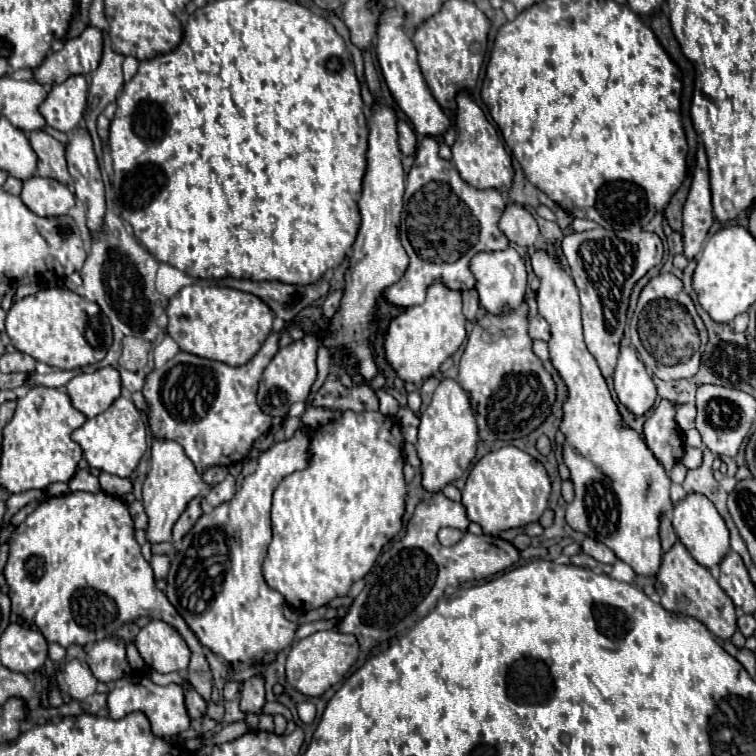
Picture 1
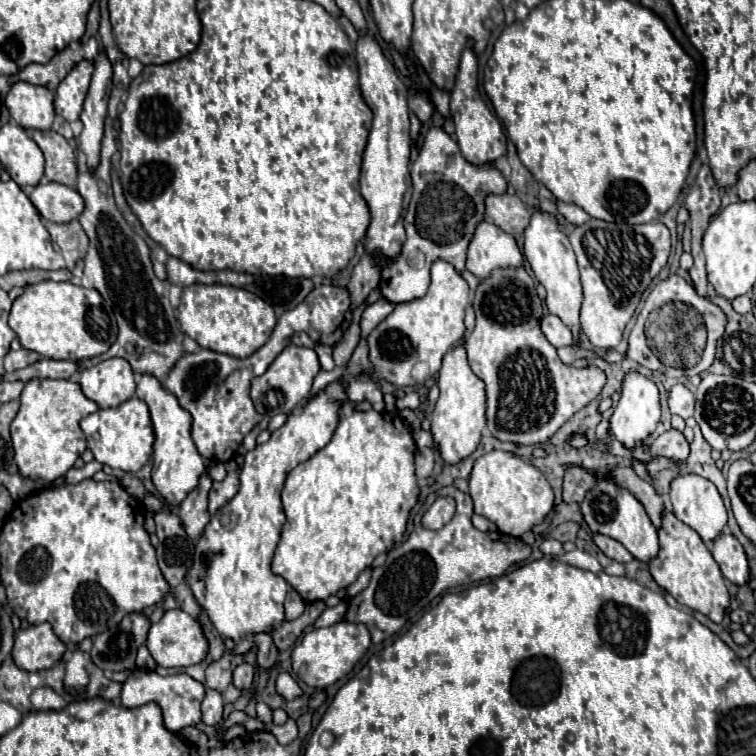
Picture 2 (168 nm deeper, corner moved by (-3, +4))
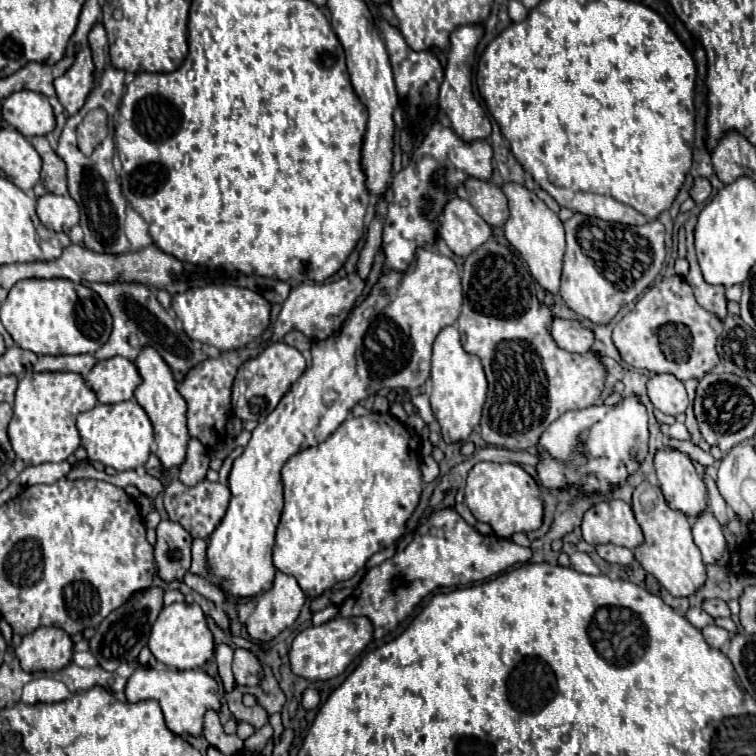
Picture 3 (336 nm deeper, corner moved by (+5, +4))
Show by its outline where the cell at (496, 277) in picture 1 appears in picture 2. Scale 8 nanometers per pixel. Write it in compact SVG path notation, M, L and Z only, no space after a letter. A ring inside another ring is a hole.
M482 220L468 244L466 268L478 278L484 278L492 268L506 266L522 266L522 252L516 240L494 222Z

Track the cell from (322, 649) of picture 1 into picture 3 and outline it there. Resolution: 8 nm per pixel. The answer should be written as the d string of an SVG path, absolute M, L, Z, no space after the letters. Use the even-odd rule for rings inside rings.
M334 618L322 626L302 630L290 648L290 670L292 674L306 680L330 680L342 674L350 662L368 646L372 640L372 624L368 618Z

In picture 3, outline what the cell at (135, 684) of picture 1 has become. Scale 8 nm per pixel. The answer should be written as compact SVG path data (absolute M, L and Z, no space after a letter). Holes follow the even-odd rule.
M140 666L126 682L124 688L128 702L140 702L140 700L156 700L162 706L162 714L166 720L166 726L178 734L178 736L200 736L202 734L202 716L208 708L218 710L218 684L214 678L210 678L204 670L170 670L170 668L144 668Z

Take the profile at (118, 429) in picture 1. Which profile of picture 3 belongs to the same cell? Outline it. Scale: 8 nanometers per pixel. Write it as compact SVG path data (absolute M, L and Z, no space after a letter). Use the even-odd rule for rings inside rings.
M126 400L120 404L96 404L92 410L78 416L78 432L82 446L88 452L88 460L102 462L116 472L134 470L144 466L150 456L150 446L154 442L154 430L144 408L136 400Z

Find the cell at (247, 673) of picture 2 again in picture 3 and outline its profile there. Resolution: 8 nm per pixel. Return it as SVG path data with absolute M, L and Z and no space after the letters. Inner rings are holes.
M244 648L234 650L232 672L234 672L234 678L236 678L238 686L256 686L262 680L260 660L252 652L248 652Z

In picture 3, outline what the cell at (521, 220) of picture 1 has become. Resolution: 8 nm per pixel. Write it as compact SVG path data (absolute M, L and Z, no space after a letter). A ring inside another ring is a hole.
M468 178L464 184L464 192L474 210L482 216L490 226L504 226L508 220L508 198L502 188L482 182L476 178Z

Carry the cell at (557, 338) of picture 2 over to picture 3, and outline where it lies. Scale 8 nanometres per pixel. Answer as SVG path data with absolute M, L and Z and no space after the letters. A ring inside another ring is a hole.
M554 318L550 334L554 338L554 342L568 352L578 352L584 354L590 350L592 342L594 342L594 334L590 330L586 330L580 322L576 320L562 320L562 318Z

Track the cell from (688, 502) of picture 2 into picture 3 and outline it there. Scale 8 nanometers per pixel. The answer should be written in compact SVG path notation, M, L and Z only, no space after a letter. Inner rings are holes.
M664 448L654 458L658 484L672 510L680 510L694 520L708 508L708 490L704 480L696 474L692 460L676 450Z

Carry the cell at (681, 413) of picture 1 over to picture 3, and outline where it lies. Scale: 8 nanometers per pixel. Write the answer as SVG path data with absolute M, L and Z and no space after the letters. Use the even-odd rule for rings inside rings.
M656 374L654 378L650 378L648 396L660 412L672 414L672 416L682 414L690 404L684 384L672 374Z

